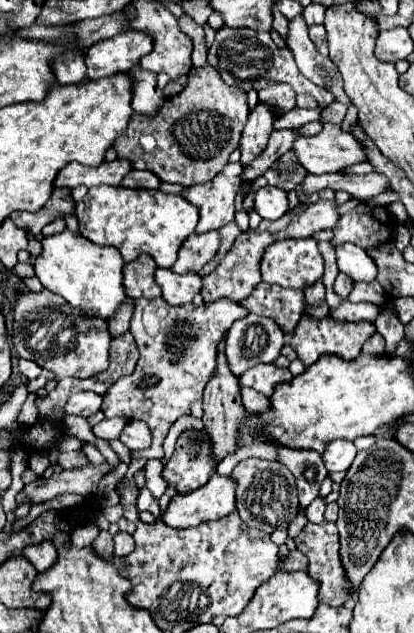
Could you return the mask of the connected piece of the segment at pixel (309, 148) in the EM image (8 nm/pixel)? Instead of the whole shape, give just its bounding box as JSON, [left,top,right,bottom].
[292,119,366,175]

